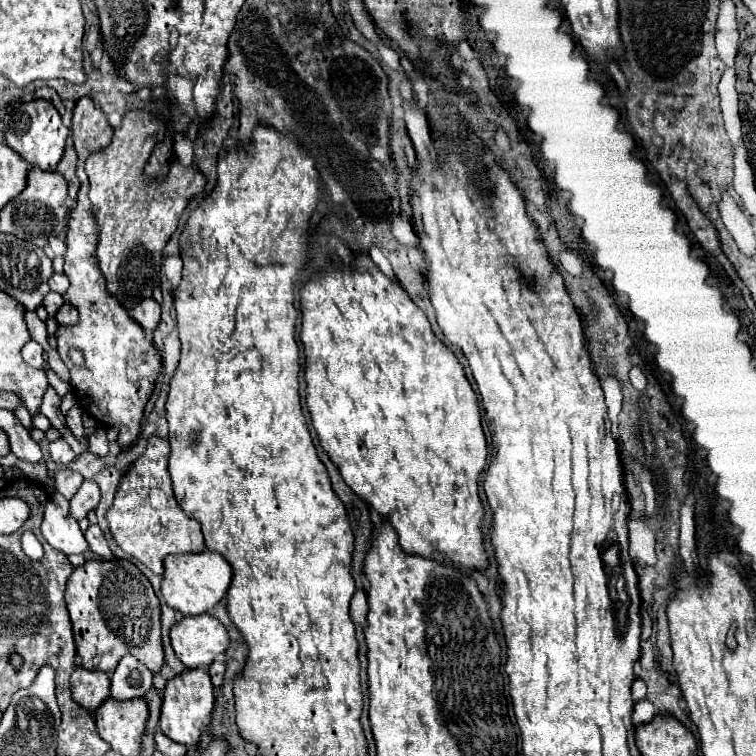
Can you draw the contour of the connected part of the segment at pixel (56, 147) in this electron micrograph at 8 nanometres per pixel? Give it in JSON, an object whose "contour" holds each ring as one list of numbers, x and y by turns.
{"contour":[[35,99,31,103,21,103,21,105,13,105,7,109,7,113,11,117,15,117,13,121,5,121,5,133,7,133,7,145,17,151,25,161,29,161,33,167,45,169,45,171,53,171,55,165,59,163,59,159,63,157,63,149,65,149,65,139,69,135,69,129,61,123,61,115,59,111,43,101,43,99]]}

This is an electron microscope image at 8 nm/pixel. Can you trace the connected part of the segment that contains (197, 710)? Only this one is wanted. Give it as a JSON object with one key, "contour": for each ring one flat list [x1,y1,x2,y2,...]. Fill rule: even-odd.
{"contour":[[189,669,167,681,163,691,159,729,175,743,187,747,197,745,201,735,209,729,213,707,215,707,215,695,213,695,213,683,209,679,209,673,203,669]]}

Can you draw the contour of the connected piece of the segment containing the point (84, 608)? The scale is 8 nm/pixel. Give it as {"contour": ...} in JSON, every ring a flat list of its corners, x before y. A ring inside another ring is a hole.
{"contour":[[89,559,83,565,75,567,73,573,69,575,69,581,67,581,65,601,67,601,67,611,69,611,71,623,73,623,77,655,81,657,85,669,99,669,105,673,113,673,119,659,125,653,131,653,143,665,147,665,149,671,153,671,153,673,161,671,163,647,161,647,159,599,153,593,153,587,147,581,147,577,131,561,127,561,127,559,111,559,111,561]]}

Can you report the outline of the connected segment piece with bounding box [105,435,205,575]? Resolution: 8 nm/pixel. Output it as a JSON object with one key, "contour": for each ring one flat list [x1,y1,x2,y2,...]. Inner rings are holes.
{"contour":[[151,435,147,451,121,477,113,505,105,515,117,545,157,575,163,573,163,559,169,553,199,553,205,549,201,525,187,517,173,497,171,477,167,471,167,455,167,439]]}

